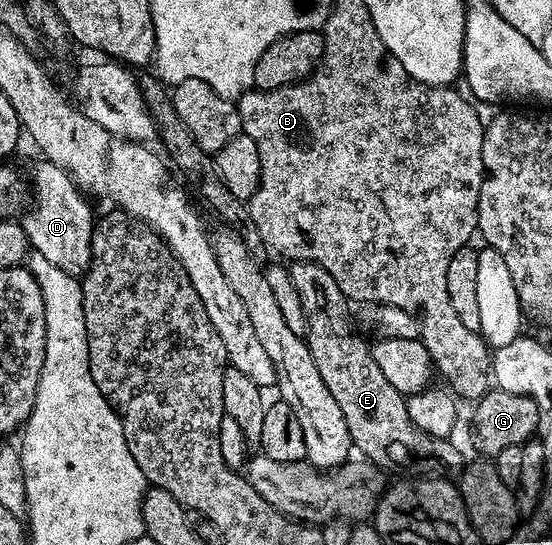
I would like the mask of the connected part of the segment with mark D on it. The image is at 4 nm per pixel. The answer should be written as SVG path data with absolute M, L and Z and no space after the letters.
M37 162L32 170L32 178L30 174L30 198L36 201L36 207L22 218L29 247L33 251L37 250L47 265L62 268L62 272L67 274L83 275L92 259L94 213L88 207L89 199L65 170L53 162Z

